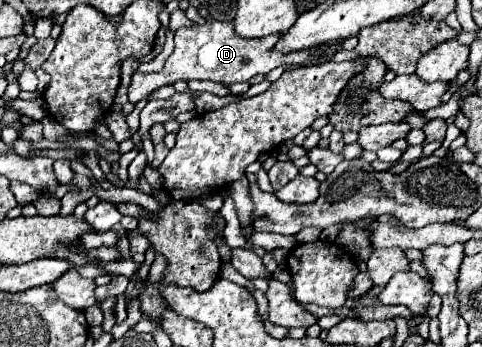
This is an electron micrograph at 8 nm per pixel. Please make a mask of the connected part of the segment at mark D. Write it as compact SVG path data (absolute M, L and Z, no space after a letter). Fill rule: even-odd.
M206 22L196 26L182 26L176 30L174 40L176 48L172 56L166 60L162 72L158 74L142 74L136 72L128 90L128 98L132 104L146 98L150 92L158 90L160 86L174 84L176 80L212 80L222 84L232 82L248 82L256 74L268 74L278 66L302 66L314 58L320 58L324 52L320 48L308 48L300 52L276 52L274 46L282 34L270 34L266 38L242 38L234 32L232 22Z

